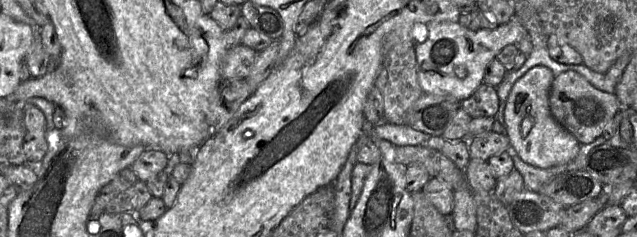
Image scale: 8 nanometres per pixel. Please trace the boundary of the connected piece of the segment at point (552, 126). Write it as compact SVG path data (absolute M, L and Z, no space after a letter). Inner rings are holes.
M535 66L515 81L506 99L504 108L505 134L513 150L526 163L539 168L548 168L574 159L580 143L552 116L549 92L555 78L552 70Z

